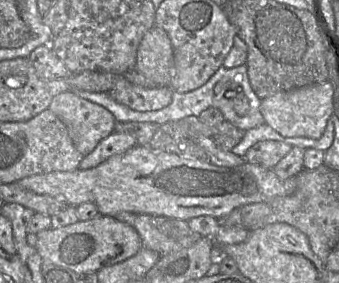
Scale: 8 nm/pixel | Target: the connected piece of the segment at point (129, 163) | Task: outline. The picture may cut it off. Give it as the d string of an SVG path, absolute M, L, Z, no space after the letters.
M137 144L93 168L37 174L17 183L37 194L62 198L69 205L94 203L101 215L115 217L121 212L132 212L185 221L202 215L222 219L238 207L288 196L296 189L296 177L280 179L272 169L256 164L216 166Z

